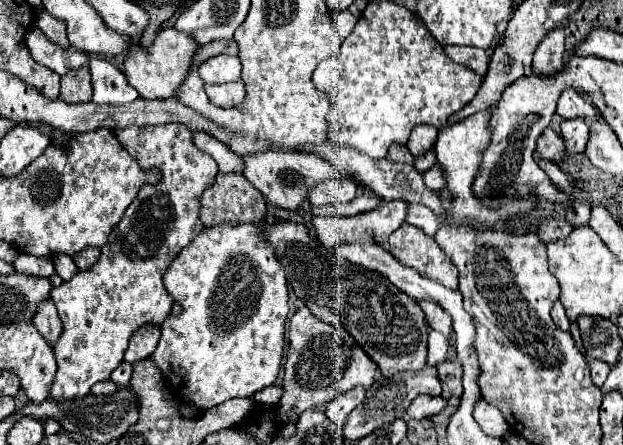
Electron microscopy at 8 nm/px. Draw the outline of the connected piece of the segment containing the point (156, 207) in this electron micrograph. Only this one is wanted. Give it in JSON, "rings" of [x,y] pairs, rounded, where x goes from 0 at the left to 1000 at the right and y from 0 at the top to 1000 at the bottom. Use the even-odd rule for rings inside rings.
{"rings":[[[273,274],[254,283],[212,283],[183,297],[196,333],[228,382],[254,378],[260,400],[250,418],[234,413],[180,517],[157,598],[128,607],[109,634],[83,647],[80,670],[103,728],[96,764],[87,773],[93,836],[80,876],[87,899],[125,899],[144,885],[154,858],[173,854],[199,809],[205,764],[231,728],[260,728],[276,692],[276,670],[263,647],[263,611],[324,517],[321,454],[327,427],[350,391],[347,364],[318,337],[302,283]]]}

